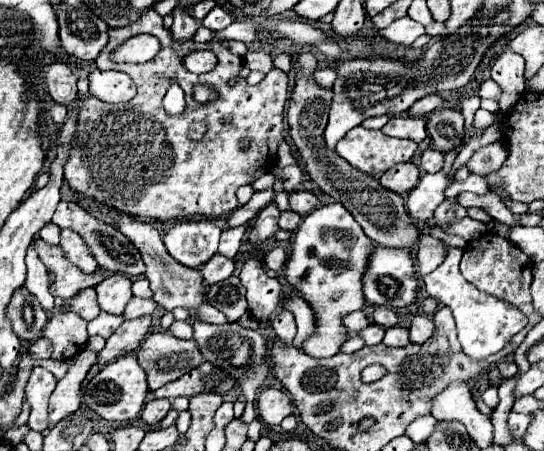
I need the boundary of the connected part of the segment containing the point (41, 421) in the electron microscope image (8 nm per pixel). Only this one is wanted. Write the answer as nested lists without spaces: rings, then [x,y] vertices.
[[[33,367],[27,387],[25,387],[25,397],[31,405],[31,415],[29,415],[29,427],[33,431],[45,433],[47,431],[47,403],[49,395],[53,393],[57,385],[57,379],[53,377],[51,371],[43,367]]]

